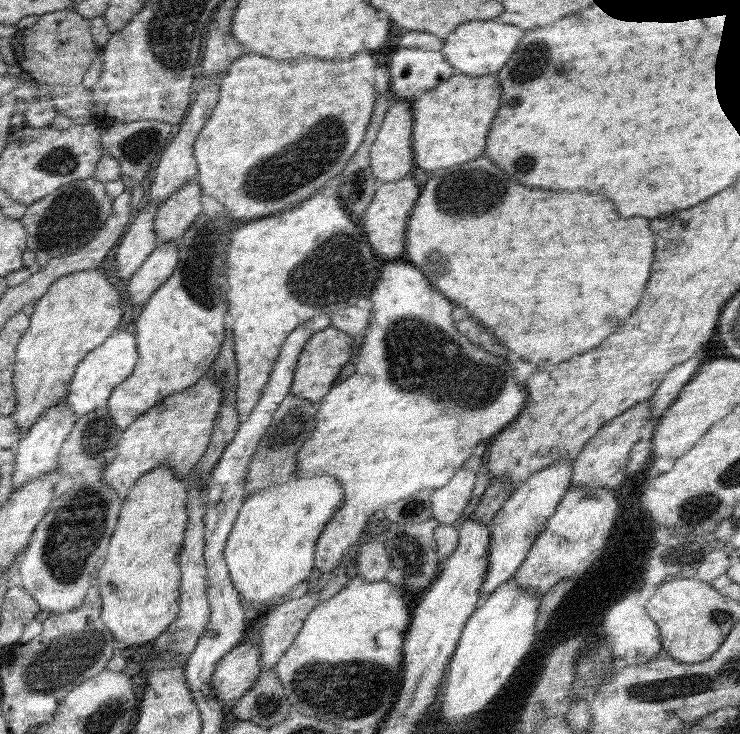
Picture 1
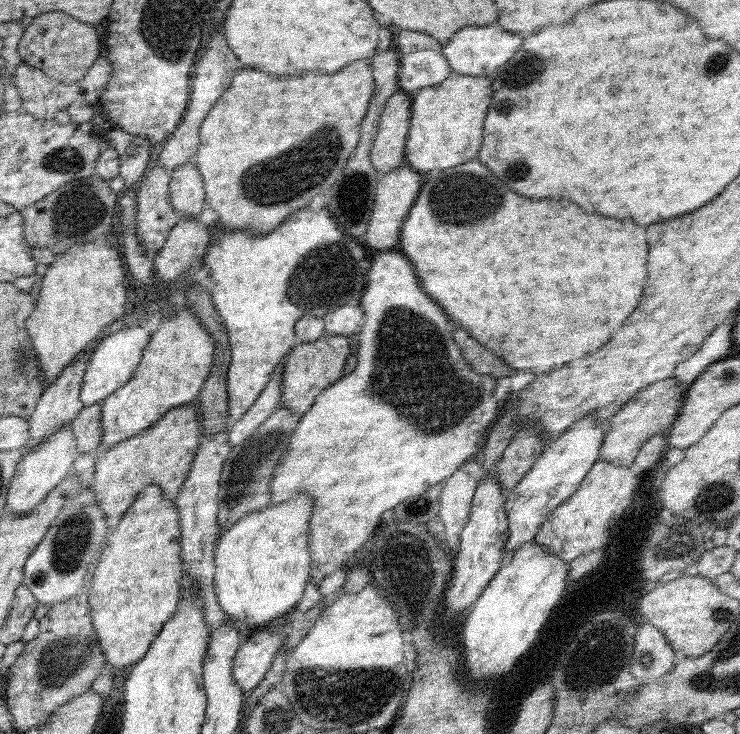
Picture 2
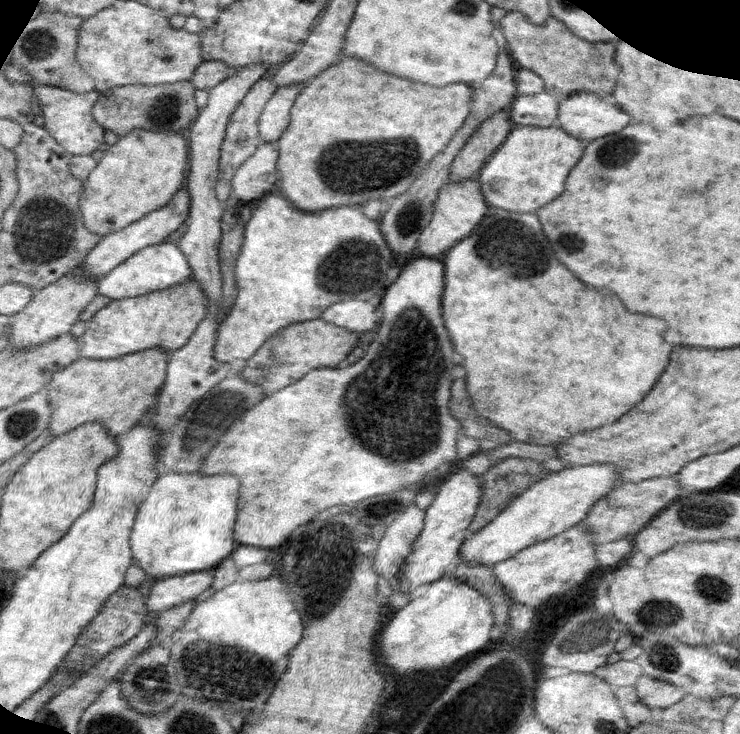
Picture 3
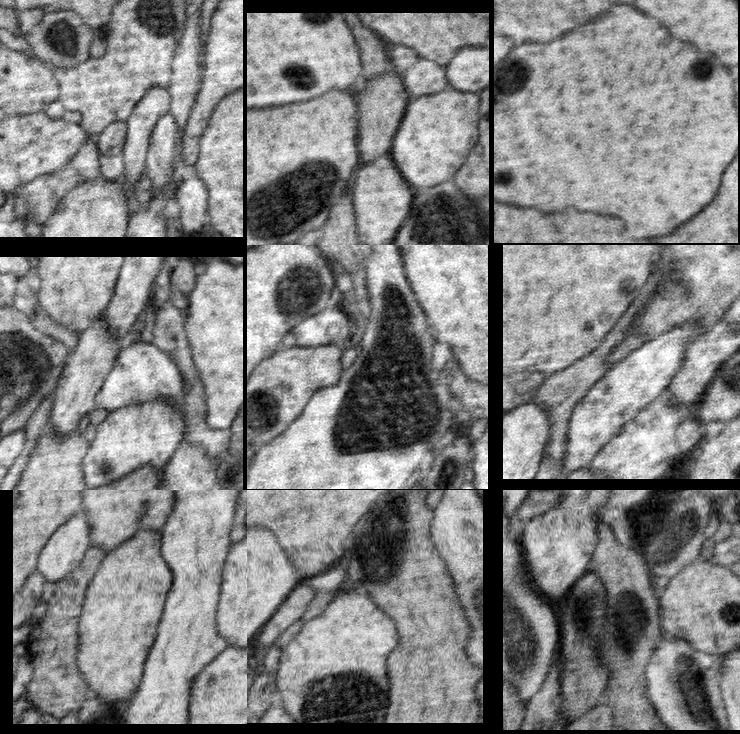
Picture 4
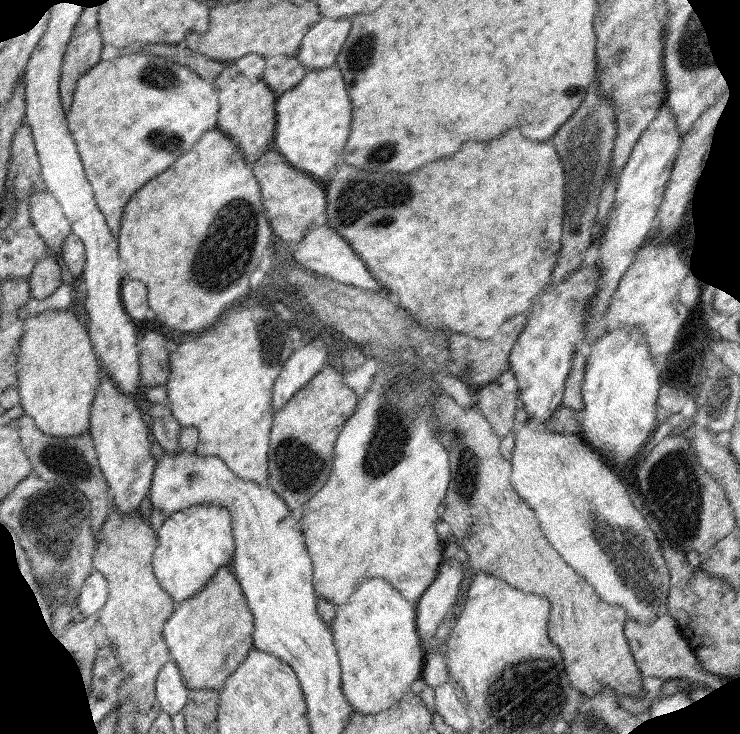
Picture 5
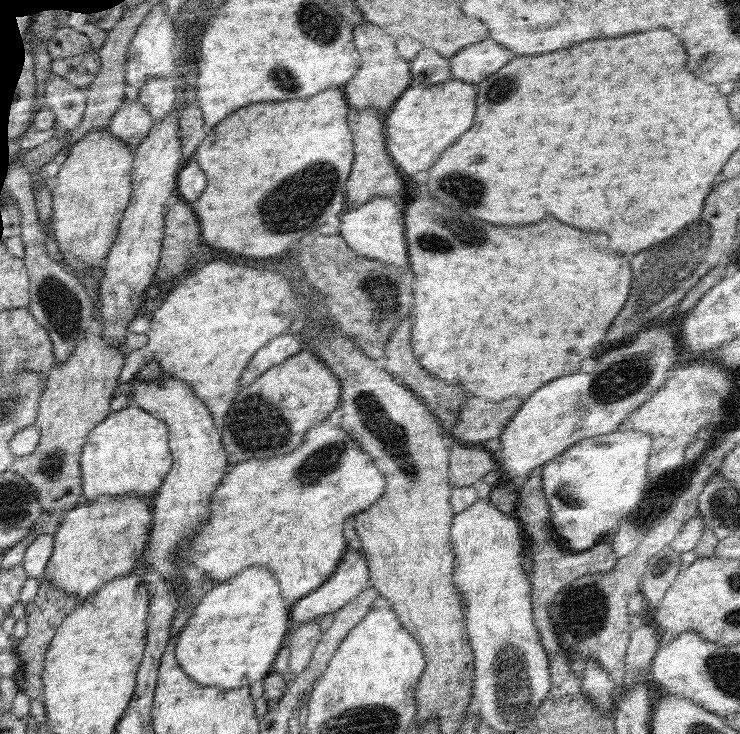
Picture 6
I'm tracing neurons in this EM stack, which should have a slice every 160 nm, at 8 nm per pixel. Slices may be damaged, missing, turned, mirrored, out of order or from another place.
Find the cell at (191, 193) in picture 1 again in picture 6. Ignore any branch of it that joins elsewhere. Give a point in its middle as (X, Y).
(275, 40)

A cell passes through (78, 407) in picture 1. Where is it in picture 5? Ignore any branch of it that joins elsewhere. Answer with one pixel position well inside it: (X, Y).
(273, 561)

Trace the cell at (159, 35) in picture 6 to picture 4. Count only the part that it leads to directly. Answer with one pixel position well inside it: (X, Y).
(156, 103)

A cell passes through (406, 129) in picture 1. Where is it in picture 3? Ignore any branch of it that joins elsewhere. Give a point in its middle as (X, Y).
(486, 141)

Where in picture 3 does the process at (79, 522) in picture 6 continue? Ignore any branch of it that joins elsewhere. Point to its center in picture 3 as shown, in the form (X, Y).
(115, 394)

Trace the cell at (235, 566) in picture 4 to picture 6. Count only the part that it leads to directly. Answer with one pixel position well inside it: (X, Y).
(235, 632)

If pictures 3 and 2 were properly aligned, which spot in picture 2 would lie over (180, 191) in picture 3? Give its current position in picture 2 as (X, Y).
(129, 274)

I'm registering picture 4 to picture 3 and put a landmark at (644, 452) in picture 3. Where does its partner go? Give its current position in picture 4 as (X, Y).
(666, 335)

